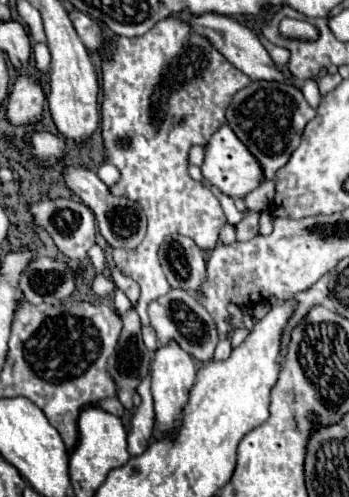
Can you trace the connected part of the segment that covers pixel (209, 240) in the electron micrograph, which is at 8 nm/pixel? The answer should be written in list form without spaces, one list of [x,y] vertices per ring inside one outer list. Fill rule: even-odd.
[[[164,18],[146,34],[136,38],[120,36],[116,40],[116,52],[112,54],[112,60],[102,60],[102,74],[104,74],[102,136],[104,136],[108,162],[114,164],[122,174],[118,184],[112,186],[112,192],[136,200],[144,208],[144,214],[148,216],[148,236],[142,240],[142,244],[136,250],[116,248],[112,254],[114,262],[122,268],[122,272],[134,278],[142,288],[142,296],[138,300],[136,312],[144,324],[148,322],[148,312],[146,312],[148,302],[156,300],[158,296],[170,290],[170,284],[164,278],[162,266],[158,262],[158,248],[164,236],[172,232],[190,236],[202,250],[212,250],[218,242],[218,232],[220,226],[226,222],[226,216],[216,196],[202,182],[190,178],[188,150],[196,144],[198,146],[208,144],[212,134],[226,122],[224,112],[232,96],[244,86],[248,86],[248,78],[240,70],[236,70],[218,50],[214,50],[206,38],[192,32],[188,22],[180,18]],[[180,118],[184,118],[184,124],[178,124]],[[120,138],[126,138],[130,142],[130,148],[118,148],[116,142]]]

